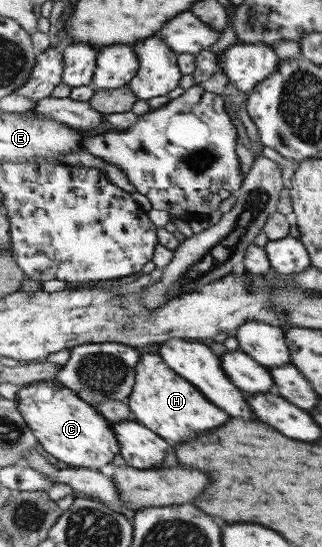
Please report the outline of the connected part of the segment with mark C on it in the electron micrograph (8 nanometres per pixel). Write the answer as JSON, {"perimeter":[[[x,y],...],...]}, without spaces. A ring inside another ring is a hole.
{"perimeter":[[[56,378],[19,386],[16,404],[44,450],[73,468],[107,470],[120,453],[113,422]]]}

